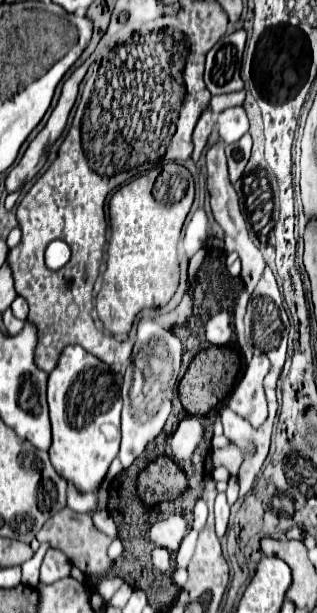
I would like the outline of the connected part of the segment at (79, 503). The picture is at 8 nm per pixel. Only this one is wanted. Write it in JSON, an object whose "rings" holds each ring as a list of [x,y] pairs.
{"rings":[[[68,483],[68,507],[70,507],[72,511],[88,513],[90,509],[94,509],[94,505],[96,505],[96,493],[82,495],[82,493],[78,493],[78,491]]]}

